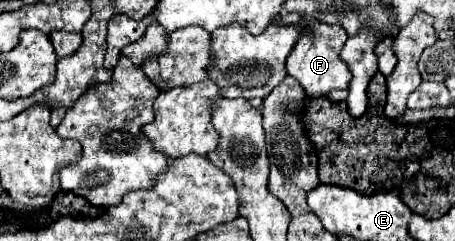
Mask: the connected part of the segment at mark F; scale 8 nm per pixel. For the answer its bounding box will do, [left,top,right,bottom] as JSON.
[286,21,352,97]

